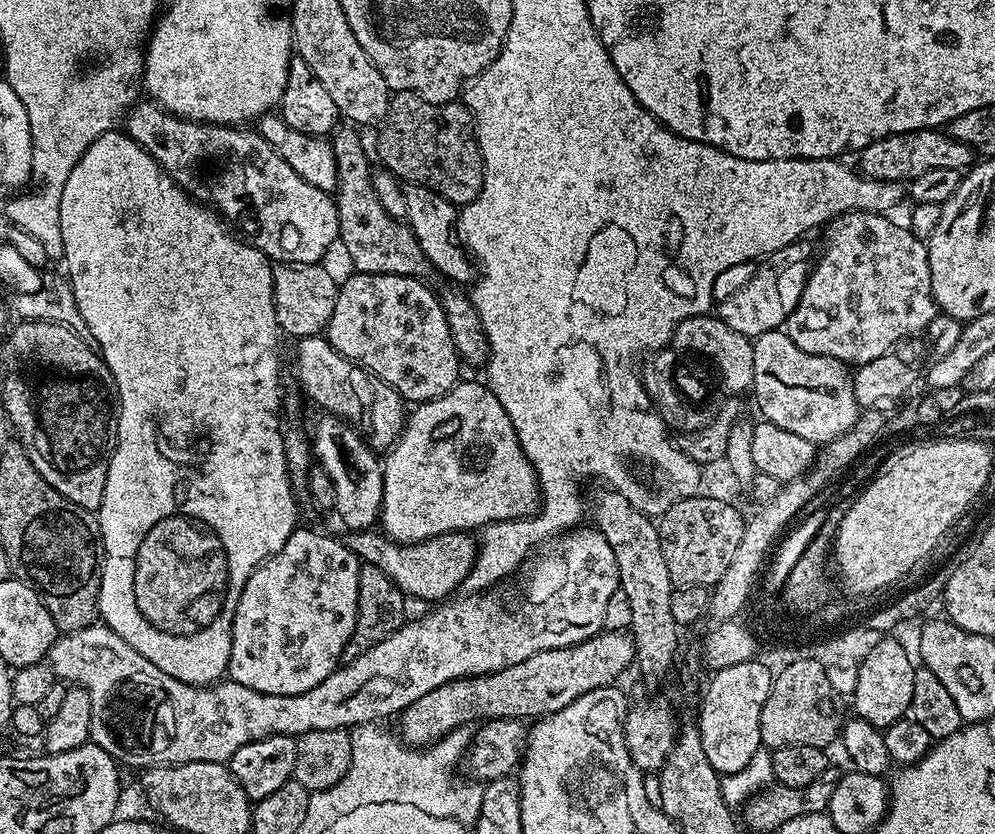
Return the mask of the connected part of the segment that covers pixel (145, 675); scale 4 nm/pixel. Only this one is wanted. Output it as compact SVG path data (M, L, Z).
M97 622L78 632L61 635L53 644L52 649L48 651L46 660L61 681L68 680L64 682L84 688L86 694L90 694L90 710L92 711L90 714L91 743L97 744L102 750L106 750L106 754L110 754L121 765L129 764L132 768L138 768L137 770L145 770L156 765L180 765L206 760L207 744L202 742L202 694L198 694L197 685L182 682L178 678L166 674L166 670L158 670L158 666L154 666L154 662L142 658L142 654L138 654L138 650L134 650L134 646L130 646L122 638L118 638L118 634L114 634L114 630L110 630L107 624Z

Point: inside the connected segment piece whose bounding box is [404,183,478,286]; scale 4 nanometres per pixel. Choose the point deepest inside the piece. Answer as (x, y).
(433, 220)

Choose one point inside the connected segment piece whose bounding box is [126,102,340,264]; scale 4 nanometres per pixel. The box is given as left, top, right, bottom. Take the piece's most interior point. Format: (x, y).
(219, 165)

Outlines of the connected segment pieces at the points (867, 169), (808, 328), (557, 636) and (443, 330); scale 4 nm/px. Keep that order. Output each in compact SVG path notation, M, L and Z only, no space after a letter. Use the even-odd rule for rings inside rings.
M940 128L910 130L878 138L878 142L870 142L870 146L859 149L858 156L860 156L859 171L865 176L886 182L895 180L910 182L918 178L918 174L926 174L926 170L949 169L963 173L974 164L972 148L966 146L966 142L958 142L958 138Z
M847 212L828 221L823 229L824 253L820 261L818 256L811 265L802 298L786 320L788 337L799 348L841 360L849 366L859 366L882 358L900 340L915 337L937 316L936 299L930 286L928 245L903 223L895 224L892 218L878 212Z
M577 526L569 531L560 533L559 536L549 539L547 543L539 549L536 555L531 557L530 563L527 565L528 577L524 580L524 600L525 604L520 604L520 596L516 592L504 592L500 596L500 661L499 667L509 668L518 662L526 662L526 658L534 658L534 654L545 652L546 650L554 650L555 648L565 648L566 646L574 646L581 644L584 640L589 640L597 632L604 627L604 619L606 618L606 606L609 605L610 598L614 592L620 590L620 575L618 574L618 558L614 558L614 550L610 550L610 542L606 542L606 538L601 534L595 526Z
M356 272L348 281L339 285L334 314L326 329L326 339L338 354L361 364L367 372L382 378L394 391L408 402L433 400L449 392L461 379L462 361L456 353L454 338L440 305L439 295L427 288L423 279L394 274Z

